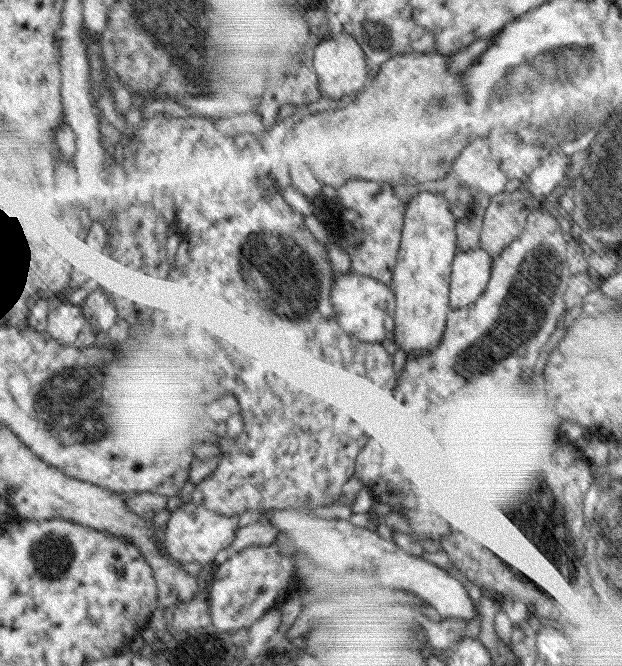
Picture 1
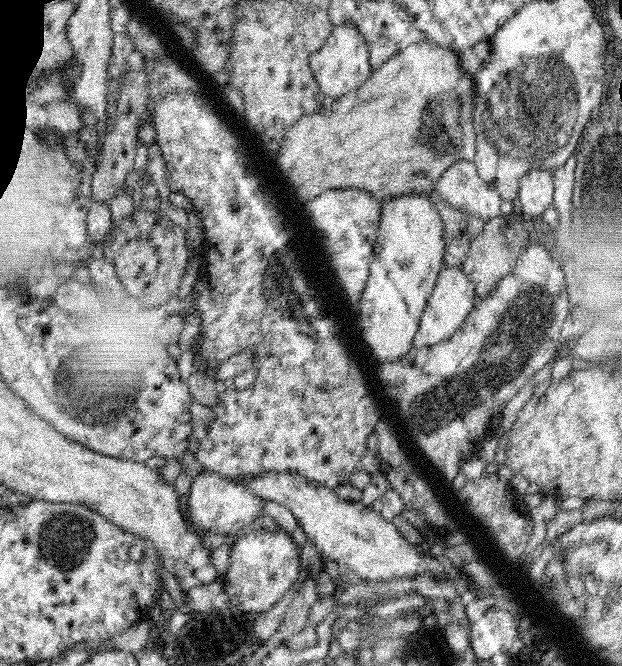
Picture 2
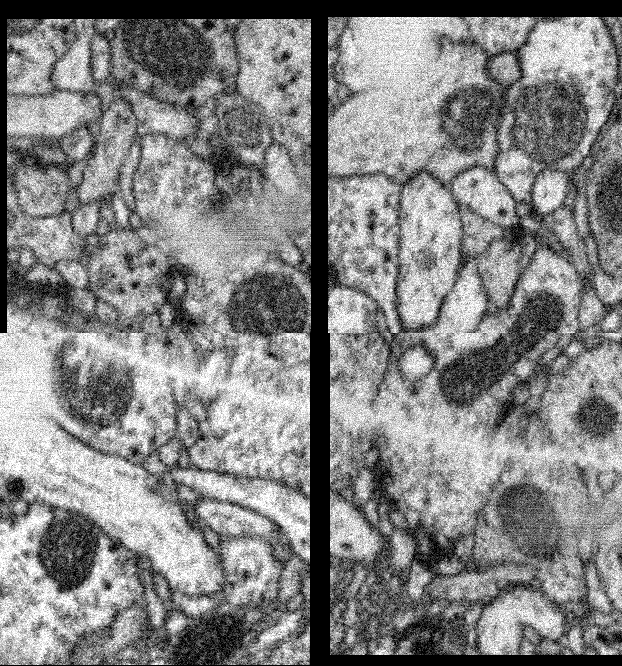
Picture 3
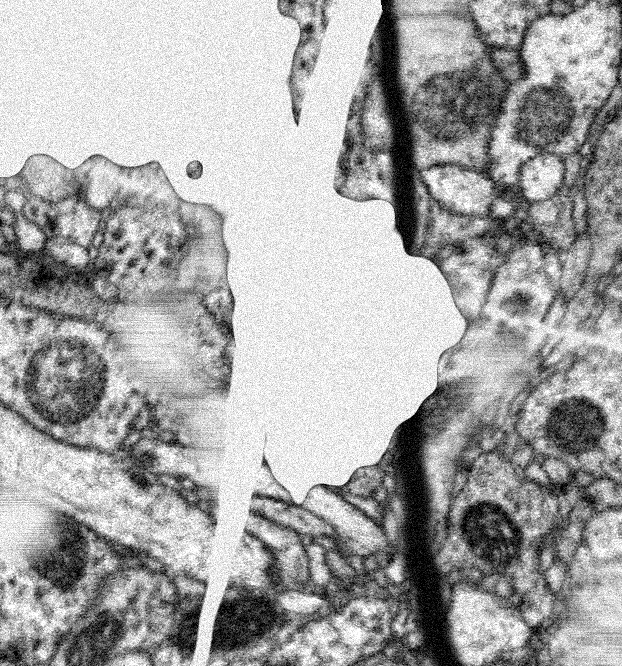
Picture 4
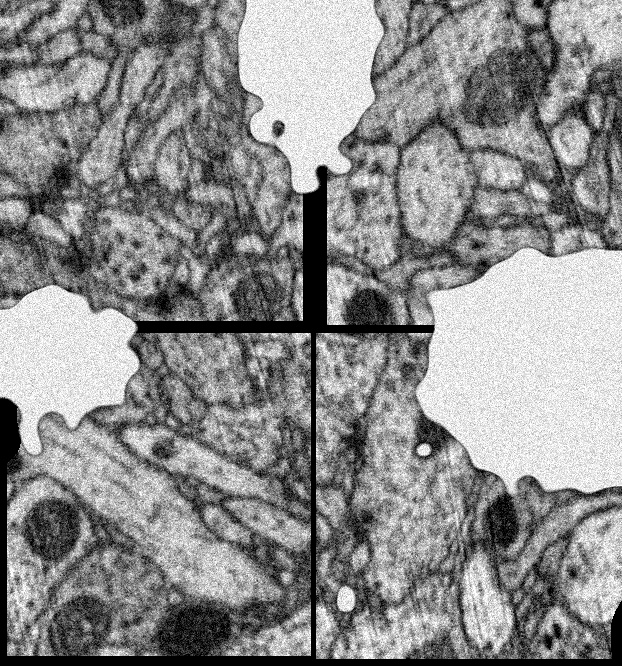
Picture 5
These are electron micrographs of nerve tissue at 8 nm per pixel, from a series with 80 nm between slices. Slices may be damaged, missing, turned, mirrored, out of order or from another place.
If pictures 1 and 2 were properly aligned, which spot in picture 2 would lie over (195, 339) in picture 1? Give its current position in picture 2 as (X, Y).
(216, 318)

